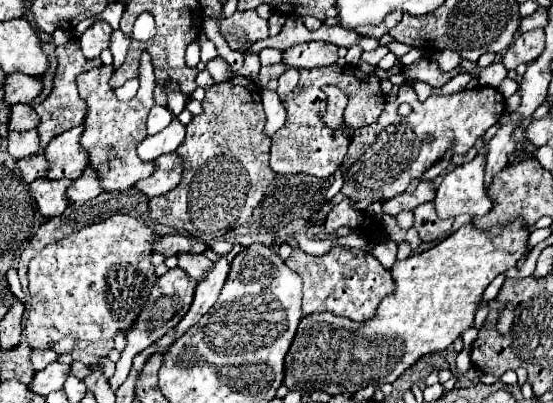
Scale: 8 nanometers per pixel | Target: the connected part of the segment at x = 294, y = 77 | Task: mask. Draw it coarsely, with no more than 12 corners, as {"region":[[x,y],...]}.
{"region":[[289,68],[279,76],[277,96],[285,98],[297,86],[299,72]]}

